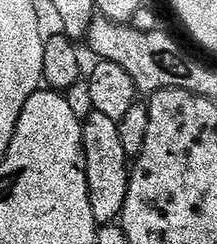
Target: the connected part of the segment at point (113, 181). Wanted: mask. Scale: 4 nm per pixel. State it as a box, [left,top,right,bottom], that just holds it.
[84,111,130,225]

